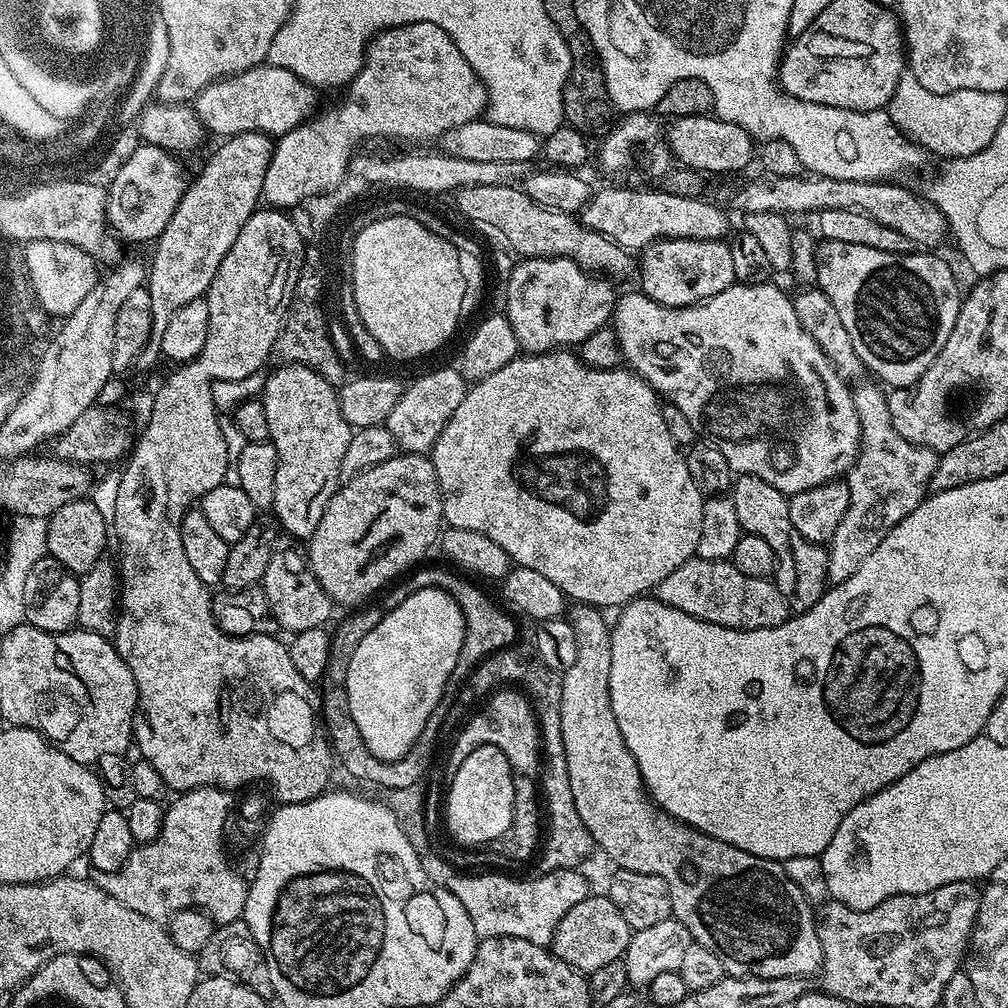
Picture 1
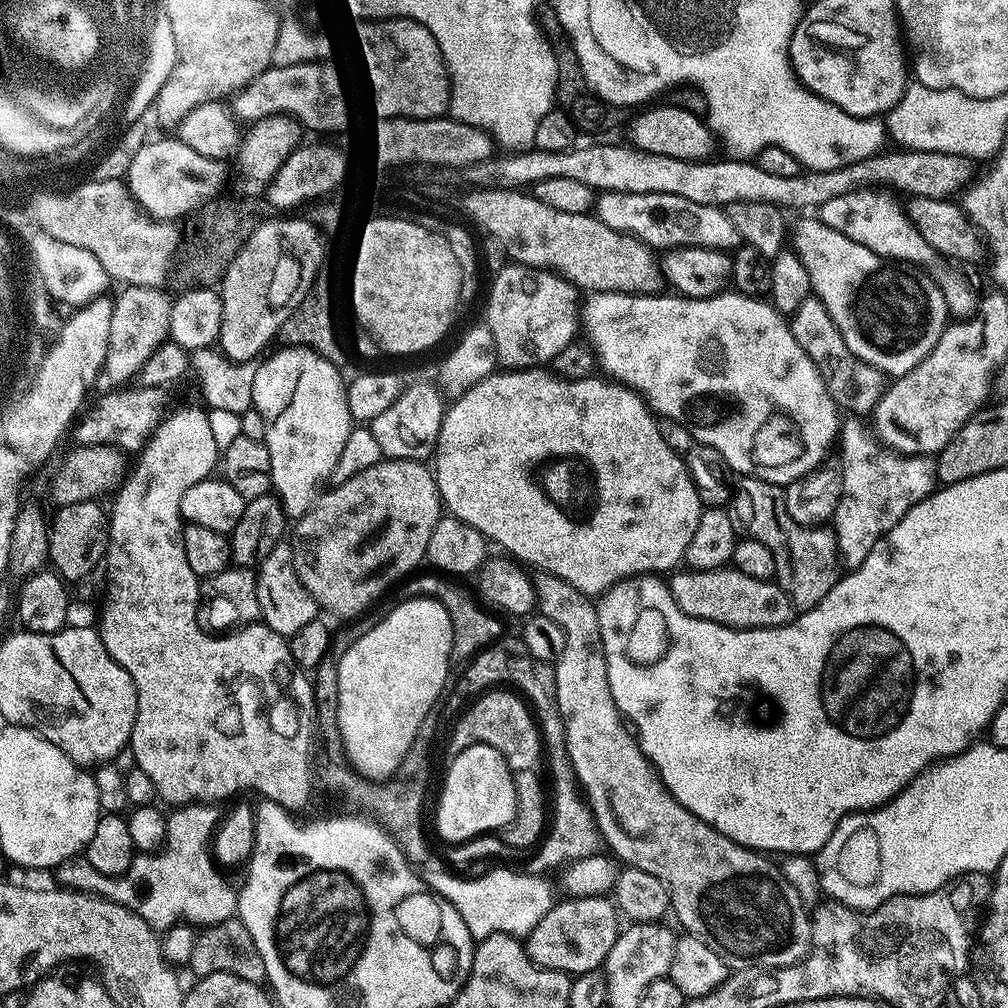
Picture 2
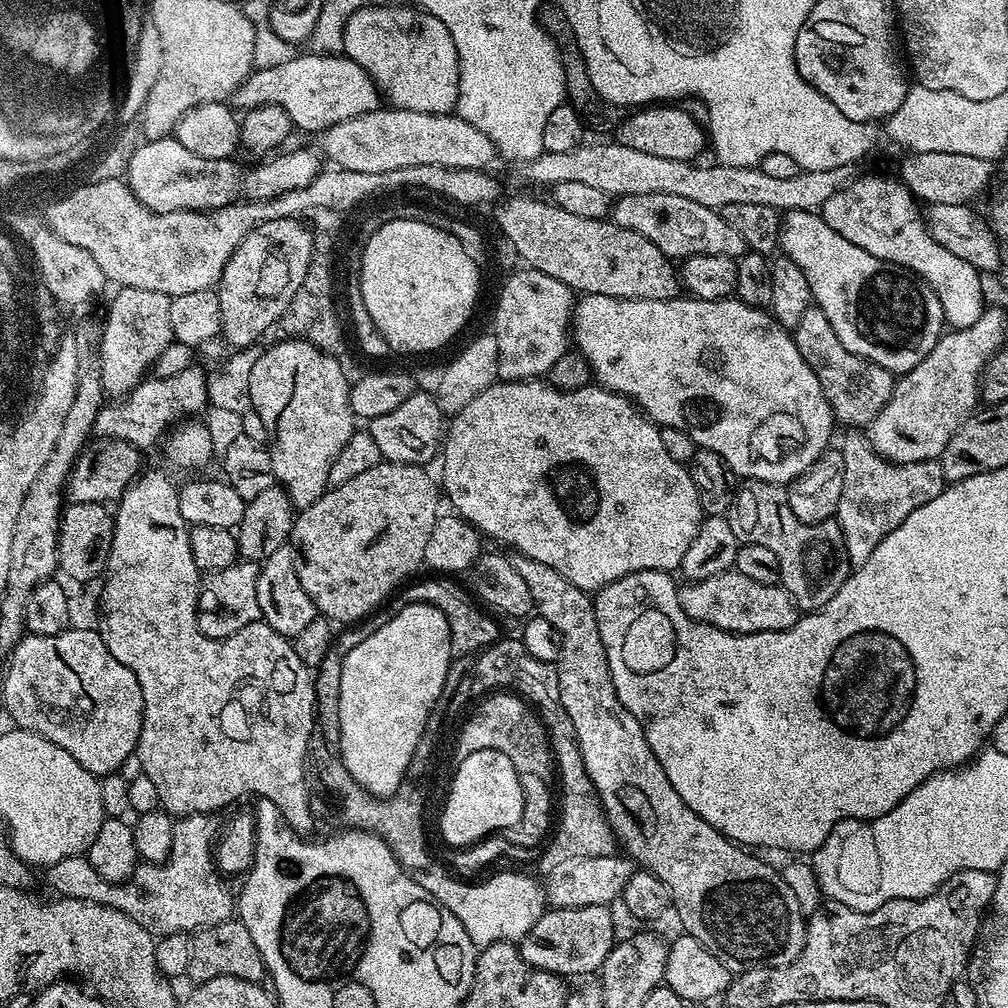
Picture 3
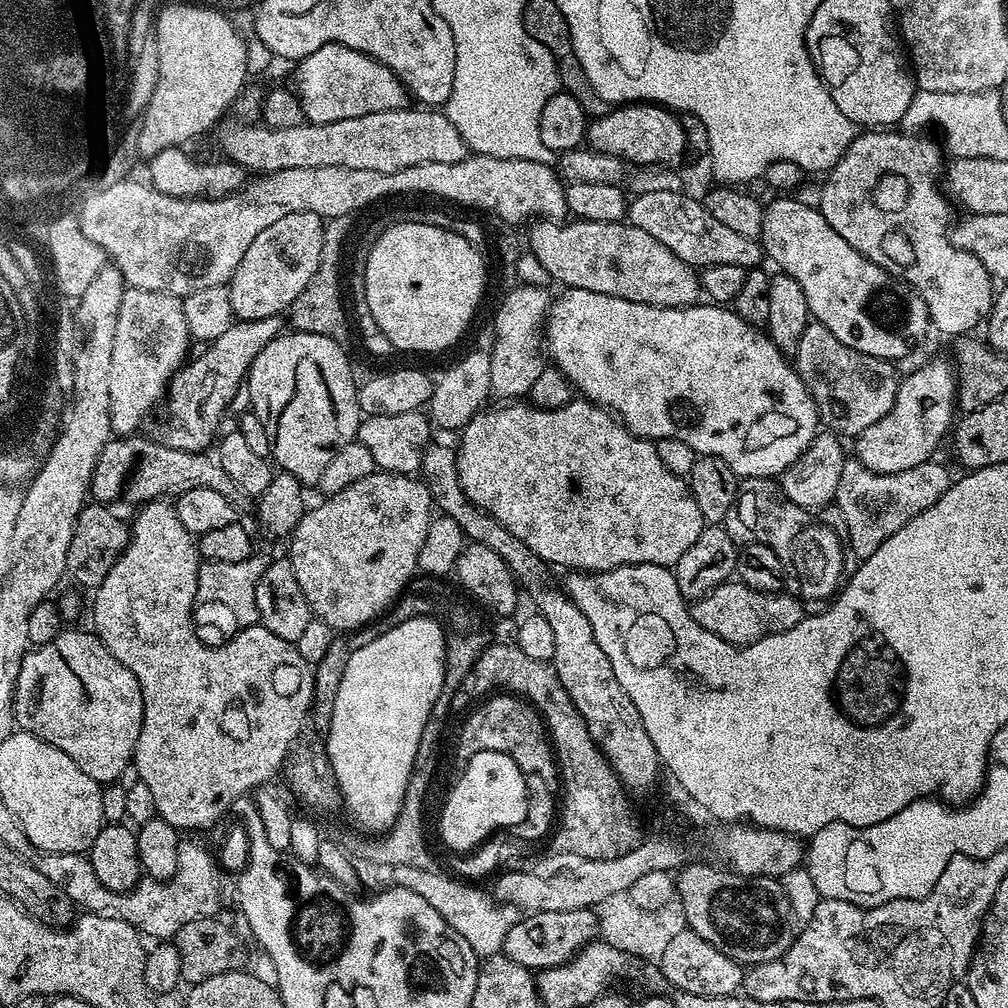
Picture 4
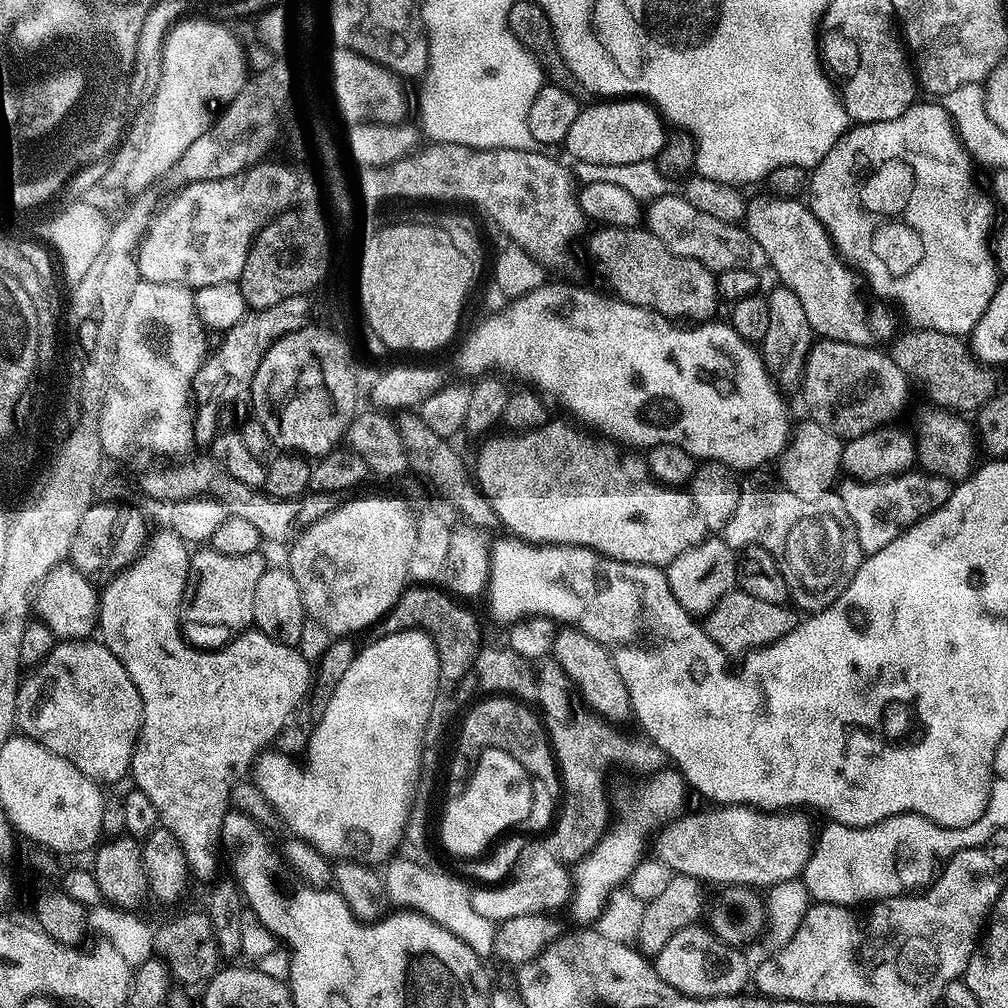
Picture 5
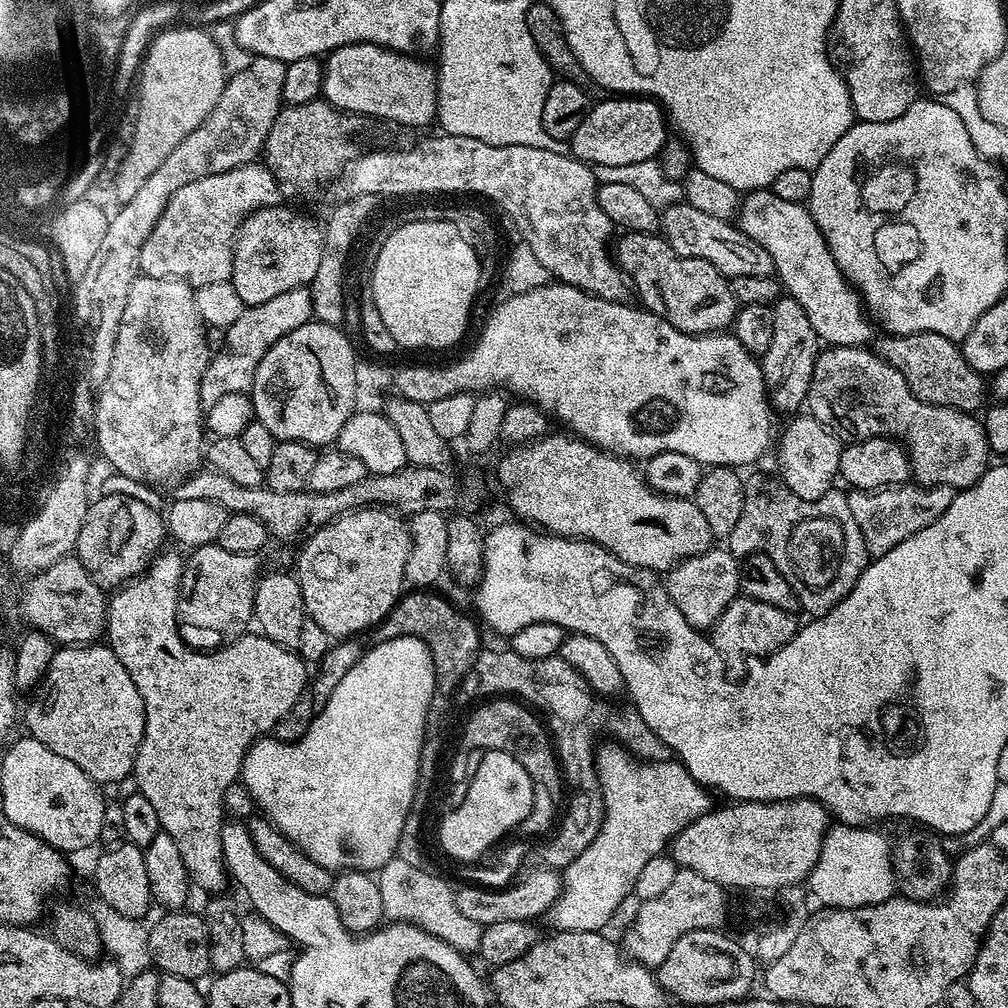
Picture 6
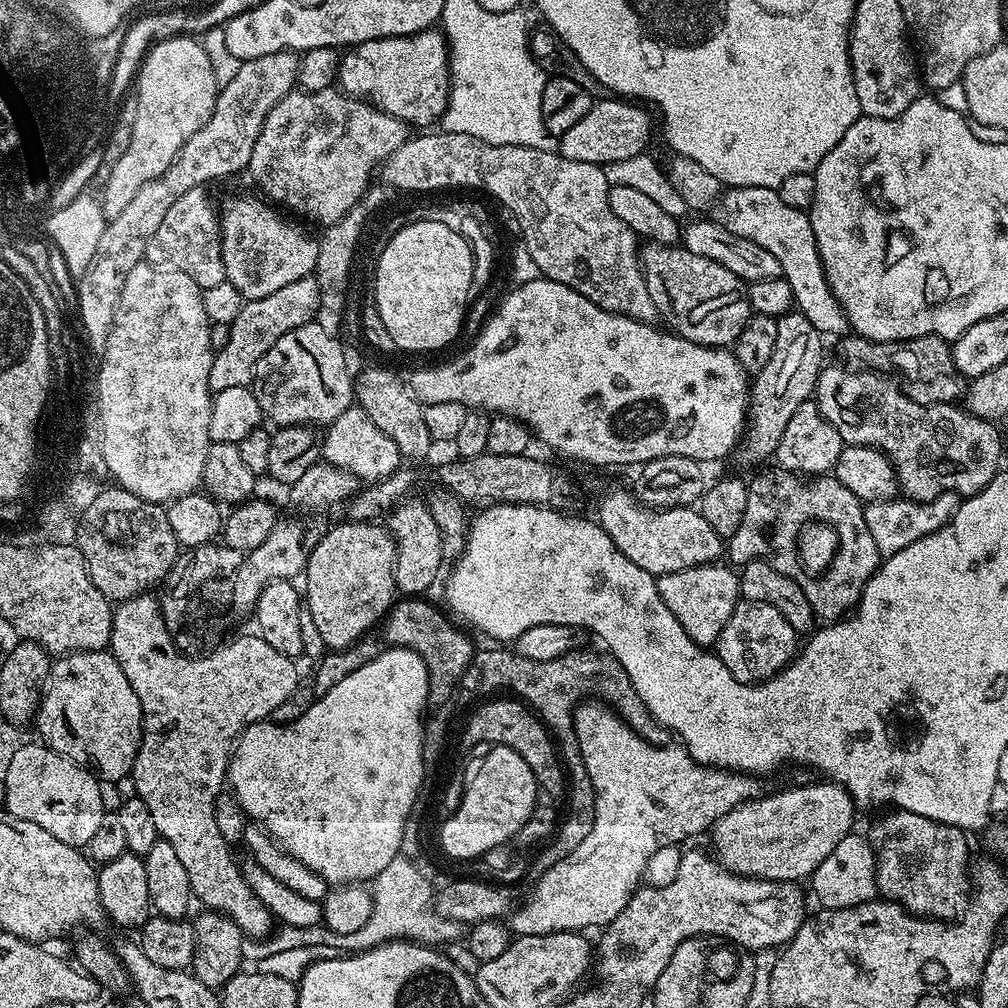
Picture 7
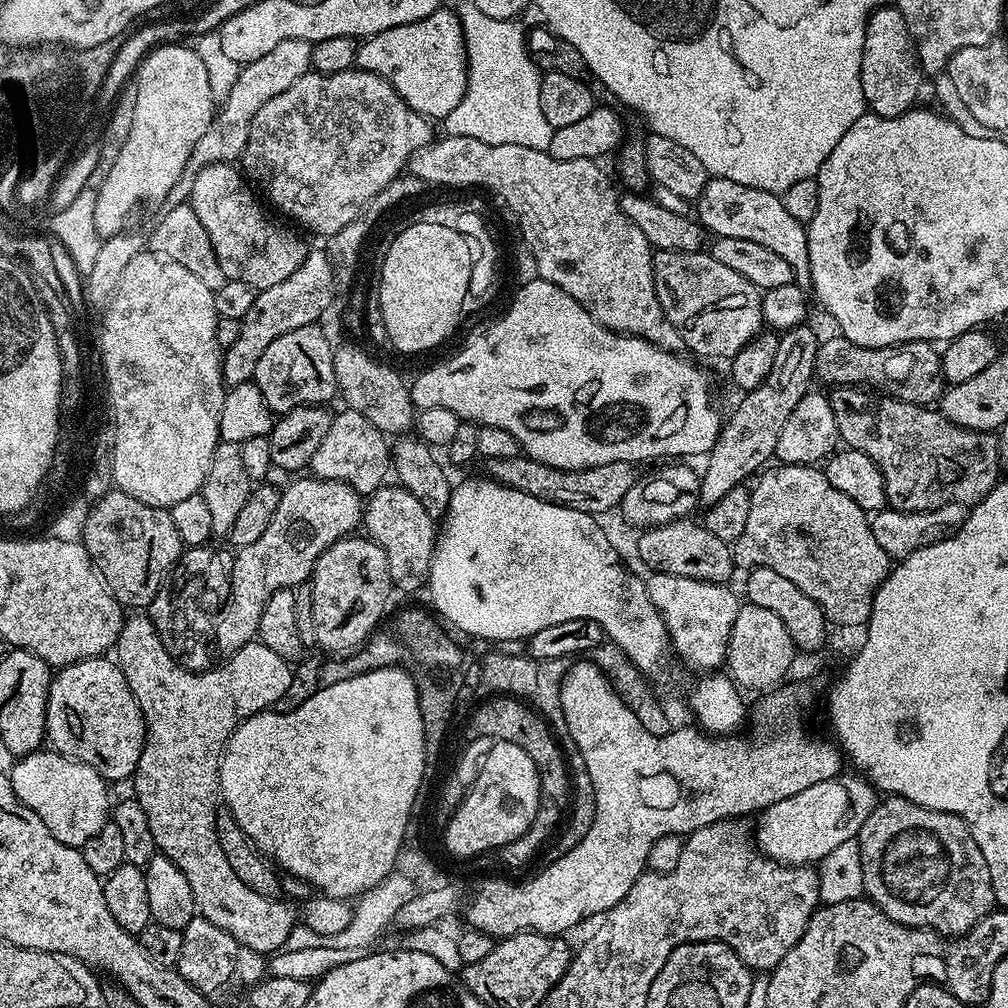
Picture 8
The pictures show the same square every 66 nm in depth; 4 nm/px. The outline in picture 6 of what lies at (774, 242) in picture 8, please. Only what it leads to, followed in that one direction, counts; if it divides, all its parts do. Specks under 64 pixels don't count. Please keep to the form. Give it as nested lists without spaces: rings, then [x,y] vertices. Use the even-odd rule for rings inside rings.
[[[771,190],[749,192],[740,201],[738,226],[742,230],[742,234],[746,234],[746,238],[754,238],[754,242],[758,242],[758,246],[764,247],[766,254],[770,254],[772,267],[783,291],[792,296],[794,302],[798,302],[798,306],[802,306],[806,318],[810,318],[810,326],[814,326],[814,334],[825,345],[855,348],[867,345],[873,339],[873,325],[866,315],[866,308],[860,294],[848,283],[838,262],[834,262],[834,254],[830,254],[830,246],[824,241],[824,235],[818,230],[814,218],[808,213],[804,204],[785,202]]]

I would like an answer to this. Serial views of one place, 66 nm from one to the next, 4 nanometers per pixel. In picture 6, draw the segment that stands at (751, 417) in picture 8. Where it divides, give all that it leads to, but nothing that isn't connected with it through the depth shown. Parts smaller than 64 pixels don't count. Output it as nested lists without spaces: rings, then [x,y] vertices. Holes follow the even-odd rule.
[[[781,295],[780,299],[772,304],[772,313],[774,334],[762,357],[764,384],[777,413],[796,414],[805,407],[816,353],[821,351],[822,344],[814,334],[814,326],[810,326],[810,318],[806,318],[802,306],[798,306],[798,302],[794,302],[792,296]]]

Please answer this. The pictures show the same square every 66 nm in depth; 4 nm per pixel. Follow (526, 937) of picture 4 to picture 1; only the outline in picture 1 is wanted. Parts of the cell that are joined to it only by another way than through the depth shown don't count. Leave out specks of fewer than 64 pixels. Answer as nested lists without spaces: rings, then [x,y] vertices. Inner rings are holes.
[[[589,894],[578,906],[574,906],[558,922],[554,930],[554,938],[550,945],[552,955],[562,958],[571,968],[585,974],[591,974],[602,966],[610,966],[610,962],[620,960],[627,950],[634,929],[622,918],[622,910],[614,906],[614,902],[606,894]]]

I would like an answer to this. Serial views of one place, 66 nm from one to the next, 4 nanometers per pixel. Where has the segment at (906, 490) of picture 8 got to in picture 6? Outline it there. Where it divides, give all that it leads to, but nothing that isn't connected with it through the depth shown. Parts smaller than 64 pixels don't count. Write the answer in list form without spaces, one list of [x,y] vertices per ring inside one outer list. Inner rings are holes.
[[[828,346],[817,352],[806,408],[811,416],[822,422],[822,426],[835,432],[841,441],[851,442],[886,435],[899,440],[908,454],[911,479],[917,484],[948,484],[957,490],[968,488],[971,484],[977,484],[990,467],[986,430],[975,415],[922,402],[910,390],[906,378],[902,378],[894,366],[887,364],[868,346]]]

